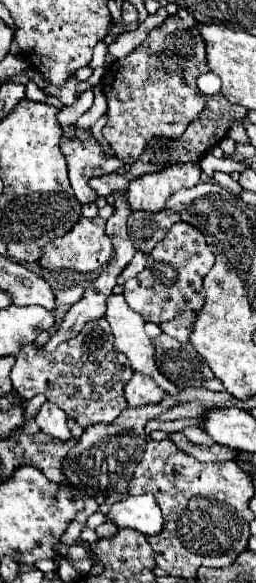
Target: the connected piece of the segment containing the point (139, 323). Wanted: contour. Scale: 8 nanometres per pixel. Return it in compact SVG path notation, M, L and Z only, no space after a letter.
M111 294L107 298L105 320L109 322L111 332L115 336L115 348L129 358L131 368L151 376L165 392L177 394L177 386L157 370L153 358L153 344L143 330L145 322L137 312L127 306L123 294Z

